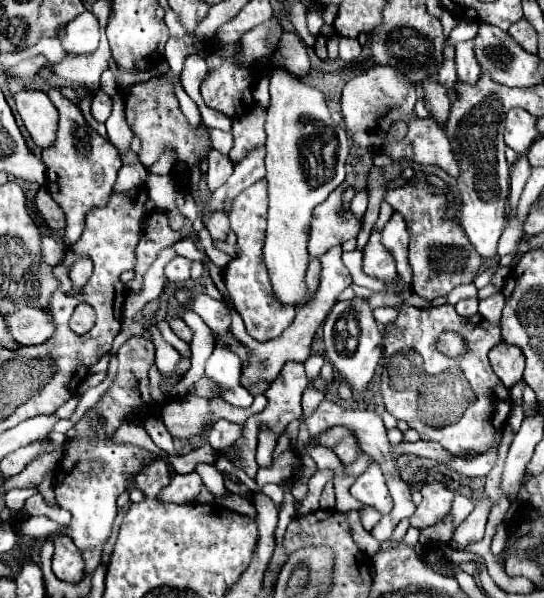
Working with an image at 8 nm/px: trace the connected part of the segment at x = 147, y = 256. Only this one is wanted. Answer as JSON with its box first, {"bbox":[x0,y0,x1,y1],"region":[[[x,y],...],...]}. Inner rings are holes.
{"bbox":[126,210,182,292],"region":[[[152,210],[142,226],[142,238],[136,246],[136,278],[126,284],[130,292],[140,292],[142,276],[148,266],[156,260],[158,252],[166,246],[176,244],[182,238],[180,230],[170,228],[170,220],[162,210]]]}

